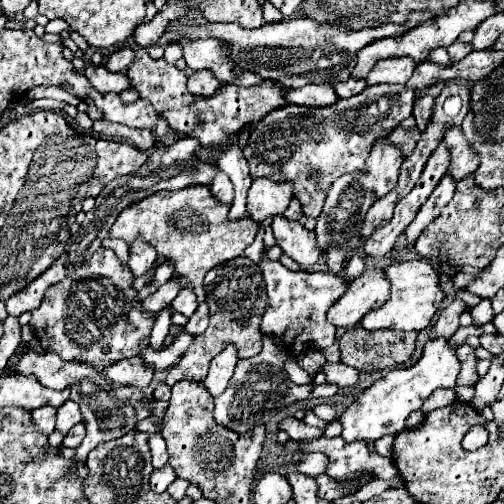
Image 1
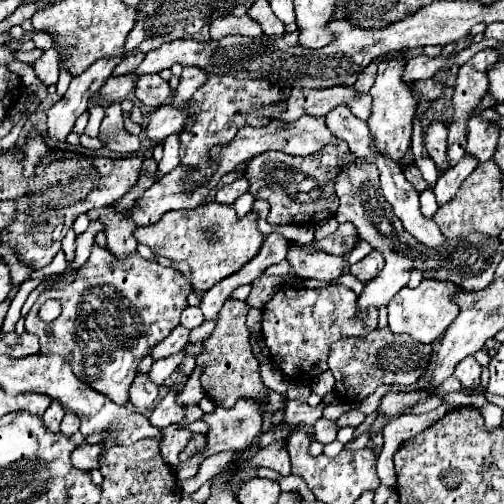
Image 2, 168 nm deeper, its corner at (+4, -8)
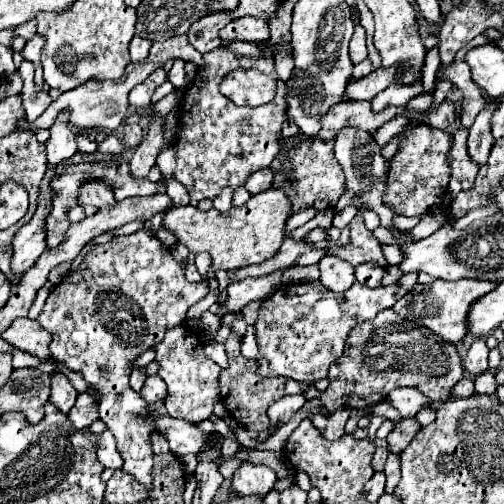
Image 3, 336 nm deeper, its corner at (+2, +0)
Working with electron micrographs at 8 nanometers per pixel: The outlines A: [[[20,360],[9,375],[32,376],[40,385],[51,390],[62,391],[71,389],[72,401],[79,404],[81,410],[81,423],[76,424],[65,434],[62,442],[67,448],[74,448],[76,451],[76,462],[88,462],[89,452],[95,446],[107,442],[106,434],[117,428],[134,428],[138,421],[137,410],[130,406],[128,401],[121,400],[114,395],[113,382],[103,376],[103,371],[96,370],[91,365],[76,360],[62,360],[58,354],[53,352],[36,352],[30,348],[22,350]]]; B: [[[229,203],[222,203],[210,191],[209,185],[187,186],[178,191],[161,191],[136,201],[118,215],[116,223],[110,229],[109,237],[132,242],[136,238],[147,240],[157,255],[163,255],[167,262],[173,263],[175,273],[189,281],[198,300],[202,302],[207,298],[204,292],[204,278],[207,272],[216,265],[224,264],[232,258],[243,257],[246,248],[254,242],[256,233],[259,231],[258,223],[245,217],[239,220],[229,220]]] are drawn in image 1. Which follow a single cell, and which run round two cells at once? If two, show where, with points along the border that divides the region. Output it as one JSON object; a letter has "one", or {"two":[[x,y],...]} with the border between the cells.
{"A":{"two":[[81,422],[85,429],[85,435],[75,449]]},"B":"one"}

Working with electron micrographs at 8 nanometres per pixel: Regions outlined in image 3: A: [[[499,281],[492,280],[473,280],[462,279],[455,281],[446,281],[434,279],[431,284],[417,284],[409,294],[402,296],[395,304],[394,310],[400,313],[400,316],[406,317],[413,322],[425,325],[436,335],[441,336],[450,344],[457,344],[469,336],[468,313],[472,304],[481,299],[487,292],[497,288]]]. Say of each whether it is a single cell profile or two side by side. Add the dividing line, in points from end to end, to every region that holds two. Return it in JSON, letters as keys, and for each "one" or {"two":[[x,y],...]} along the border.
{"A":"one"}

